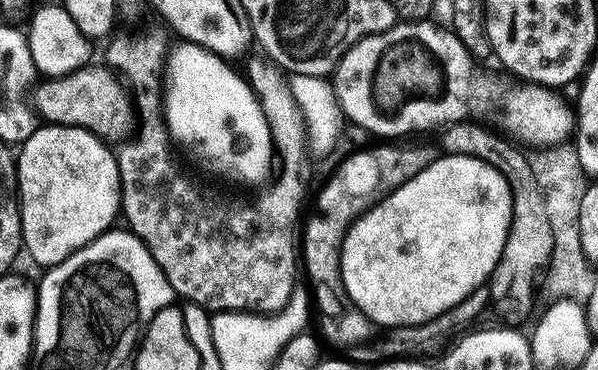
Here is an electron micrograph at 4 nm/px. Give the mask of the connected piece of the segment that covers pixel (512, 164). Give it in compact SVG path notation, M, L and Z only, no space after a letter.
M497 133L488 147L488 153L480 158L486 161L494 169L498 169L498 173L502 173L502 177L506 179L506 185L510 185L510 193L512 194L512 224L508 230L506 237L506 245L502 249L502 257L500 264L491 278L490 290L494 302L494 311L501 315L501 320L507 321L509 324L519 324L519 319L524 319L532 311L532 294L536 291L536 278L549 266L551 257L552 237L549 218L546 217L546 206L543 201L542 191L538 187L538 181L534 179L534 172L529 163L529 156L519 151L520 148L515 142L509 141L503 134Z

